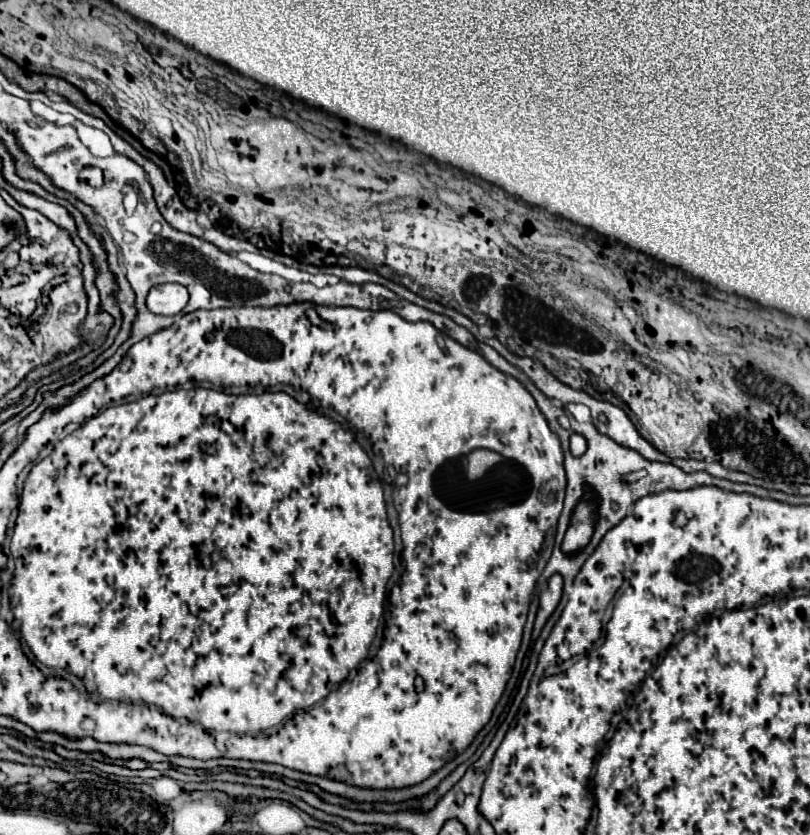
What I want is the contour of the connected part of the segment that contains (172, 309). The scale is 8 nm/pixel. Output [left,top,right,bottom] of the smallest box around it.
[145,283,189,315]

